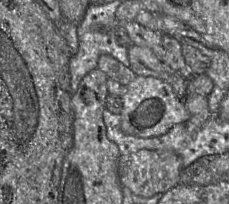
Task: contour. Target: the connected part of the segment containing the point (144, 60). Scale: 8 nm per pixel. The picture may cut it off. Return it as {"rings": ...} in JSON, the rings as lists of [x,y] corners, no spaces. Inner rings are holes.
{"rings":[[[132,44],[128,57],[129,67],[136,75],[159,78],[170,84],[180,99],[185,99],[188,79],[162,62],[150,48]]]}

